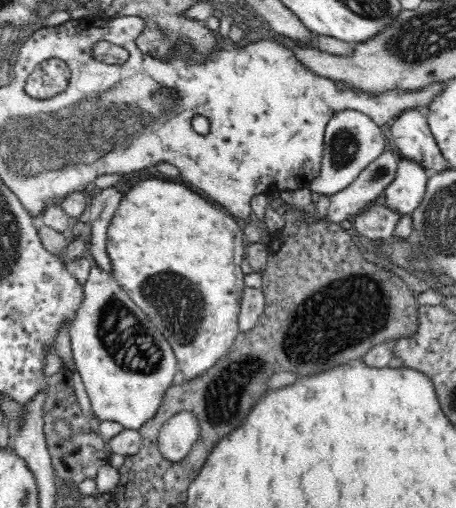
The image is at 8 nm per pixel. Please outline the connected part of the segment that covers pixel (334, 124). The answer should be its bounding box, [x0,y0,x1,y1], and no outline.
[308,109,385,197]

